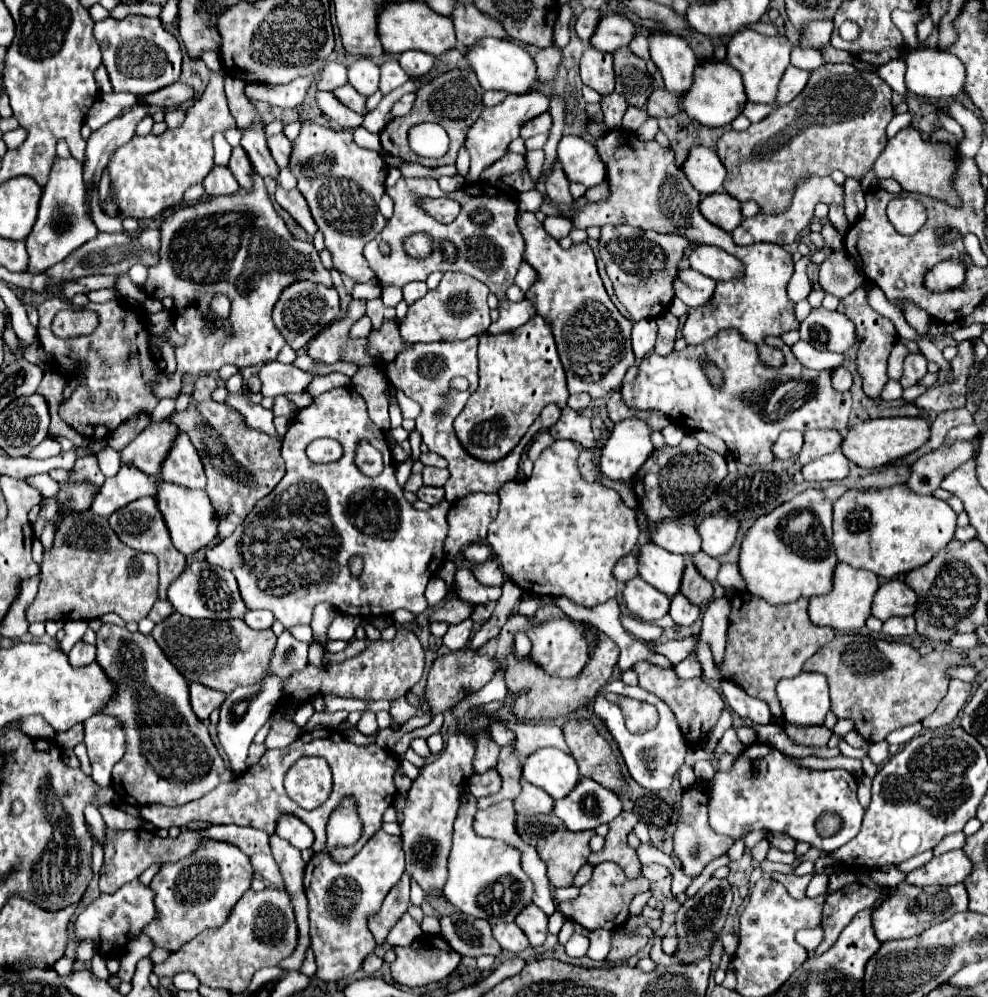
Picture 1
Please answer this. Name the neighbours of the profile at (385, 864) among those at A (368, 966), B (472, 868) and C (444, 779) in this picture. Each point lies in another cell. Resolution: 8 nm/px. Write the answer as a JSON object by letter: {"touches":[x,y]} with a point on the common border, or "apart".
{"A":{"touches":[363,960]},"B":"apart","C":{"touches":[404,854]}}

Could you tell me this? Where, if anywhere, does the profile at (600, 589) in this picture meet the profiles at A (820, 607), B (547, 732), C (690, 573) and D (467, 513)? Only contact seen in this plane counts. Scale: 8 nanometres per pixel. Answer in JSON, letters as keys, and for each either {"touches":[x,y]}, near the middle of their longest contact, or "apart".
{"A":"apart","B":"apart","C":"apart","D":{"touches":[495,517]}}

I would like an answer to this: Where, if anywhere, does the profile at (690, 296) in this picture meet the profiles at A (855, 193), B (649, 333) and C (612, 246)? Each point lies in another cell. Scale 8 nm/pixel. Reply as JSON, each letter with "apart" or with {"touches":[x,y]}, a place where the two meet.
{"A":"apart","B":"apart","C":{"touches":[672,283]}}

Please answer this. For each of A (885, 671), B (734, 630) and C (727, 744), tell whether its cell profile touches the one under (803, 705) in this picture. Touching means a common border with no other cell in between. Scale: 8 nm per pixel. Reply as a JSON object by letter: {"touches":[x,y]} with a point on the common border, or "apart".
{"A":{"touches":[827,683]},"B":{"touches":[777,696]},"C":"apart"}

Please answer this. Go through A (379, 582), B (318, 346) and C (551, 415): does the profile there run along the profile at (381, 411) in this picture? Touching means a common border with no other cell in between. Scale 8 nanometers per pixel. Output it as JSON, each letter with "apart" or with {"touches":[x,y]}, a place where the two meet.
{"A":{"touches":[367,409]},"B":{"touches":[367,365]},"C":{"touches":[383,373]}}

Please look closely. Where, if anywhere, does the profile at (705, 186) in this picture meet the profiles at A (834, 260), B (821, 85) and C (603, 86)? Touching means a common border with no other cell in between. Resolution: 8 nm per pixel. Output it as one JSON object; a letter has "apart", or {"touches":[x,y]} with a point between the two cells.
{"A":"apart","B":{"touches":[723,167]},"C":"apart"}

